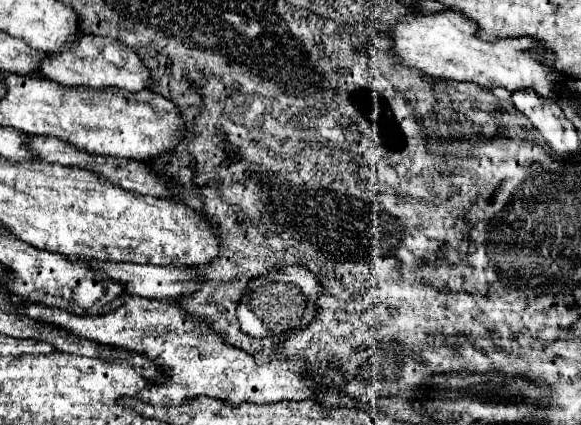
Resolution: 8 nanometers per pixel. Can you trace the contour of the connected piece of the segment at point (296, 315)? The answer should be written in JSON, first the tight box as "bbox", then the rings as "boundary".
{"bbox":[239,265,319,339],"boundary":[[[291,265],[281,273],[271,271],[269,275],[253,279],[239,303],[239,323],[243,333],[263,339],[269,335],[279,335],[283,329],[291,331],[293,327],[307,327],[315,317],[315,299],[319,297],[319,291],[319,281],[305,267],[299,265]]]}

